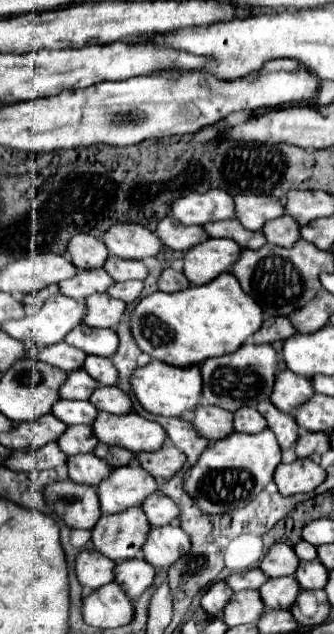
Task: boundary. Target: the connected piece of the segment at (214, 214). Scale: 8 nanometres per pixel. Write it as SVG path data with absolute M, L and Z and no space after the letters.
M211 189L207 193L189 193L173 201L171 215L183 225L203 225L209 221L231 219L233 199L223 189Z

